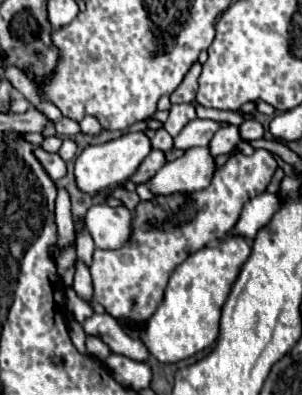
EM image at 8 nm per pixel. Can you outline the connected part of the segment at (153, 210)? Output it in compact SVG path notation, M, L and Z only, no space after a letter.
M255 149L253 155L235 153L213 175L207 189L197 193L155 197L153 203L141 201L127 245L115 251L95 249L91 263L93 299L101 303L115 319L131 317L131 323L143 327L161 303L171 271L201 247L213 243L217 245L217 241L221 241L237 223L243 205L267 189L275 169L277 161L267 149Z

